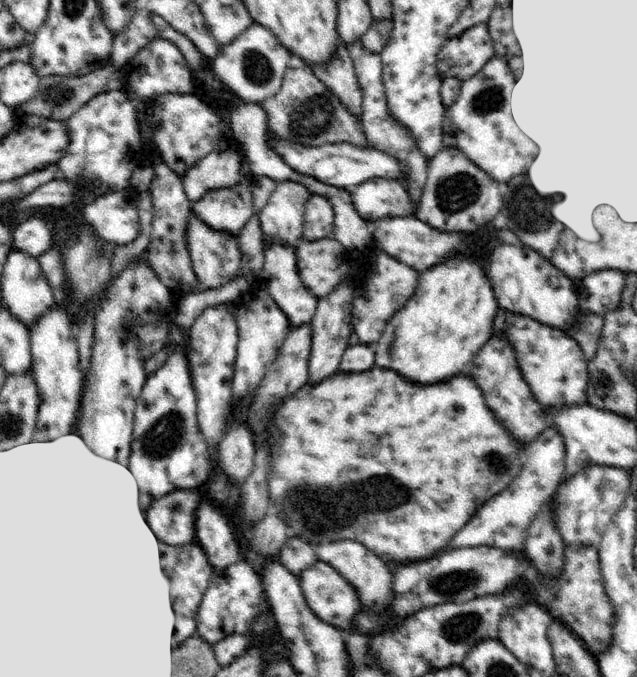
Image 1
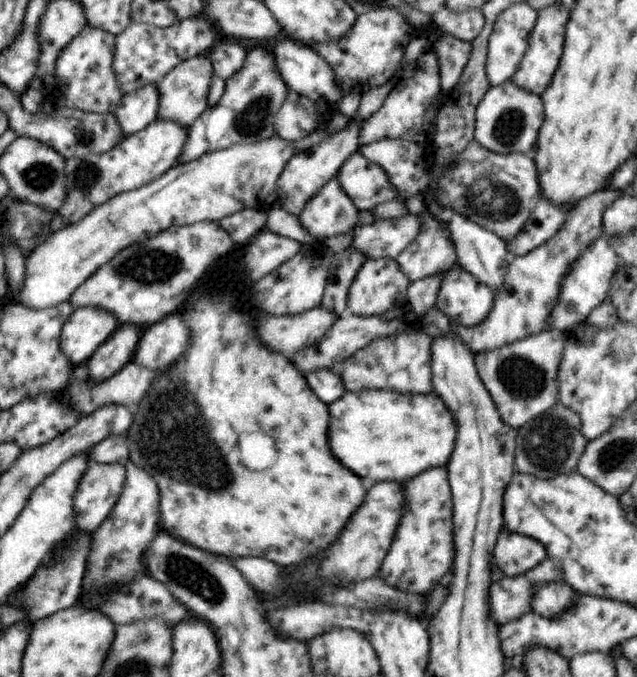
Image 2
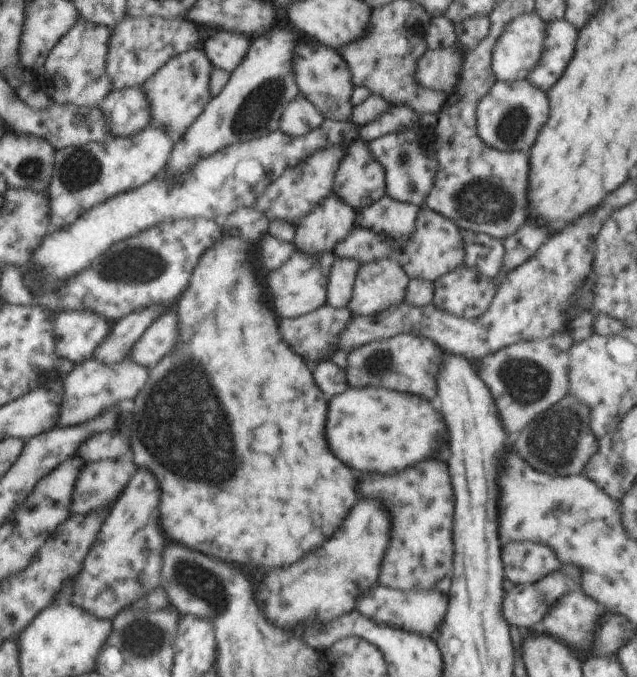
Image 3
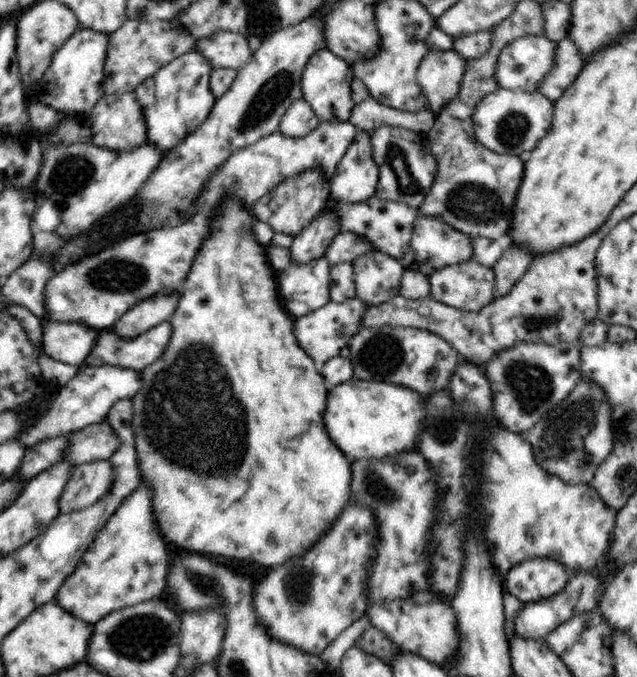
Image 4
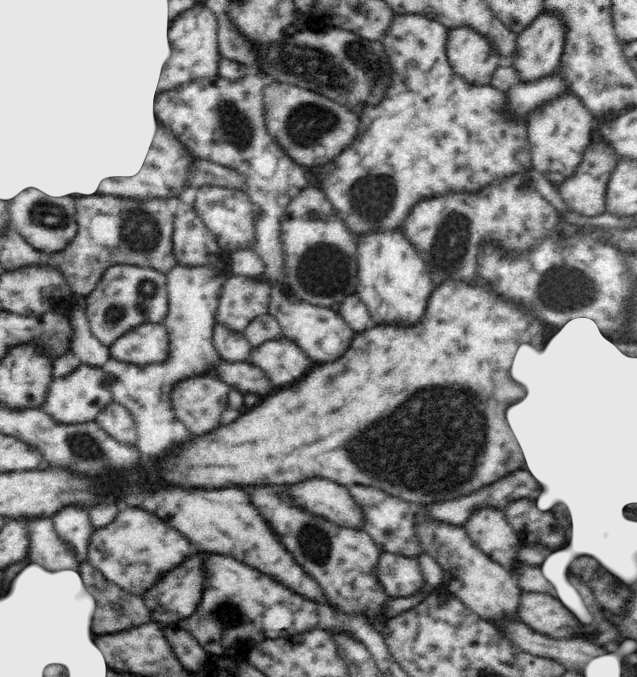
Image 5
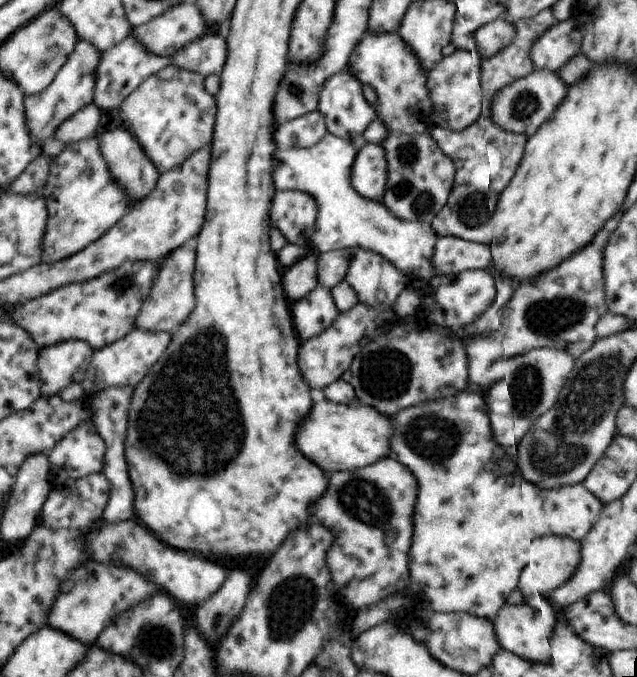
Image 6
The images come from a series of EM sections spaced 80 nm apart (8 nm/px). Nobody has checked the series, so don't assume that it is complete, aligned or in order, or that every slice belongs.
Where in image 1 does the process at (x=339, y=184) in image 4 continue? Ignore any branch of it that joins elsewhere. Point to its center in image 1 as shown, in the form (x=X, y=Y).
(x=227, y=210)

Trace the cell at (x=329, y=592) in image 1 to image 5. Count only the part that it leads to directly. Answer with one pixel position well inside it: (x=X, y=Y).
(x=539, y=523)

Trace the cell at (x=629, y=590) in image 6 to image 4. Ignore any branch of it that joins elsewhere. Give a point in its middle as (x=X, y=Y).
(x=634, y=667)

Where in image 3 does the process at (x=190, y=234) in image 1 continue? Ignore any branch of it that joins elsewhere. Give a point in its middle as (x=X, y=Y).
(x=333, y=221)

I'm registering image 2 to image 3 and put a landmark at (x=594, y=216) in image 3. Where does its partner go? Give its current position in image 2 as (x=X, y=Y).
(x=595, y=213)

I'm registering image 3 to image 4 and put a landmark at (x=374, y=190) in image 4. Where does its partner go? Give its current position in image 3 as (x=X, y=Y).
(x=379, y=191)

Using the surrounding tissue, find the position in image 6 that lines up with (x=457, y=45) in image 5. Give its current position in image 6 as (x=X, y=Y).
(x=556, y=549)

